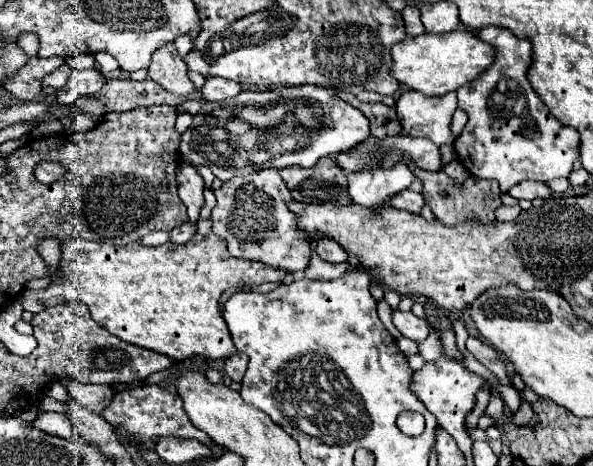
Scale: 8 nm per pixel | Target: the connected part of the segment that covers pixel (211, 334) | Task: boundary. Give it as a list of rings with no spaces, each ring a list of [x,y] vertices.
[[[210,188],[204,190],[204,198],[206,202],[198,218],[198,232],[182,246],[168,242],[152,248],[142,242],[132,242],[116,248],[100,242],[84,242],[82,238],[64,242],[60,276],[48,288],[26,290],[22,294],[24,310],[36,314],[42,308],[66,300],[82,300],[94,322],[124,342],[136,342],[136,346],[166,354],[180,362],[192,354],[212,360],[228,358],[236,348],[232,346],[232,338],[220,312],[222,292],[236,288],[240,282],[250,286],[282,282],[286,272],[264,266],[262,262],[234,258],[226,244],[212,232],[210,212],[216,198]]]

